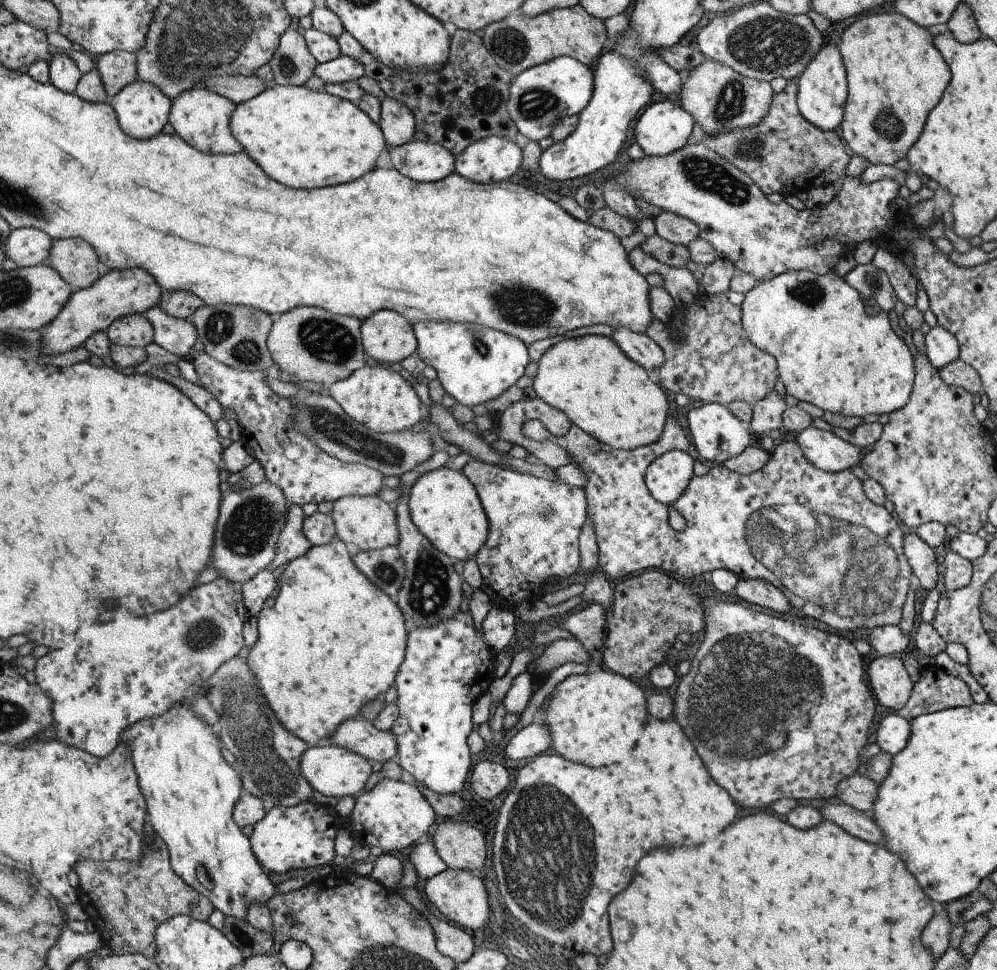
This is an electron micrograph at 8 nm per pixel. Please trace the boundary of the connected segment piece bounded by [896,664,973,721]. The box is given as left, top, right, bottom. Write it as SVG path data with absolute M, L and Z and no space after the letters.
M936 664L922 669L920 679L913 684L910 698L896 713L911 721L926 713L967 707L973 703L970 684L948 675Z

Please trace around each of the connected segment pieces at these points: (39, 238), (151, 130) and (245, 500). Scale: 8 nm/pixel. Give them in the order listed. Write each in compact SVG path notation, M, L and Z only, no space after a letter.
M36 228L13 229L7 244L7 256L18 267L33 267L47 263L53 239Z
M138 78L109 102L123 131L144 139L156 136L164 128L173 104L158 85Z
M268 480L242 491L237 488L231 492L222 500L210 567L219 573L219 577L233 583L242 584L252 579L258 571L273 562L277 540L285 526L286 511L290 511L290 504L285 493Z

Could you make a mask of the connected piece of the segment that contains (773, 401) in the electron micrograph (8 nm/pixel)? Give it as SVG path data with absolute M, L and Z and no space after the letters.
M775 390L757 402L752 418L747 424L752 436L764 436L776 428L780 430L783 426L783 412L786 409L785 396L781 398Z

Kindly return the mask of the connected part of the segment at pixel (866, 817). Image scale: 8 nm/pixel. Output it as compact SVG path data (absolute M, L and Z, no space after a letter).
M829 800L823 802L823 806L819 811L823 816L823 820L837 824L848 834L860 840L872 844L881 844L883 842L882 833L871 813L855 809L842 802L832 803Z

